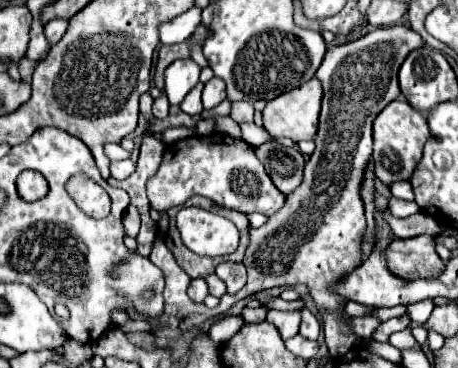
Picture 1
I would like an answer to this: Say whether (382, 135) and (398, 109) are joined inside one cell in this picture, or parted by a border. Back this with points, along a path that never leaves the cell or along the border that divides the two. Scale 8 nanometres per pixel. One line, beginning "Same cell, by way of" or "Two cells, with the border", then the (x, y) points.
Same cell, by way of (392, 118)

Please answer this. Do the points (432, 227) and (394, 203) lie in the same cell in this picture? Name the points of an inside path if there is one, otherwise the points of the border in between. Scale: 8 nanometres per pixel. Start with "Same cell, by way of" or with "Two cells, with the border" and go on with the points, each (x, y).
Two cells, with the border (387, 206), (388, 209), (391, 211), (391, 214), (396, 218), (409, 218), (409, 216), (413, 216), (413, 214), (417, 214), (421, 211)

